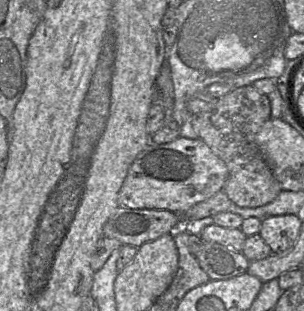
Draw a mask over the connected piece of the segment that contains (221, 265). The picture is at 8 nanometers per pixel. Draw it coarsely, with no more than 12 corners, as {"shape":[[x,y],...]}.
{"shape":[[204,242],[194,256],[210,280],[246,273],[241,252]]}

